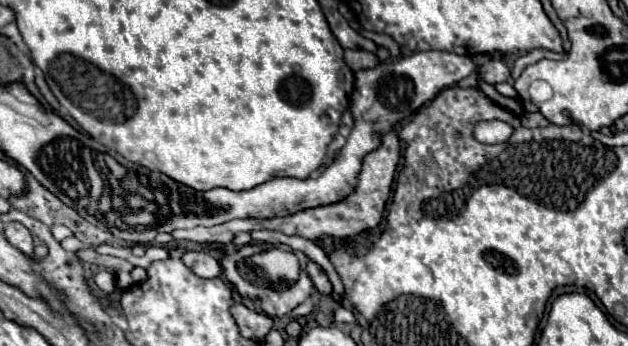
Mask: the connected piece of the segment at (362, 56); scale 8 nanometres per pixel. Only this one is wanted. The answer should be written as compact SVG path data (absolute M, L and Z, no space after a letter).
M345 50L345 62L353 72L357 72L365 68L375 68L379 64L379 58L377 54L365 50Z

